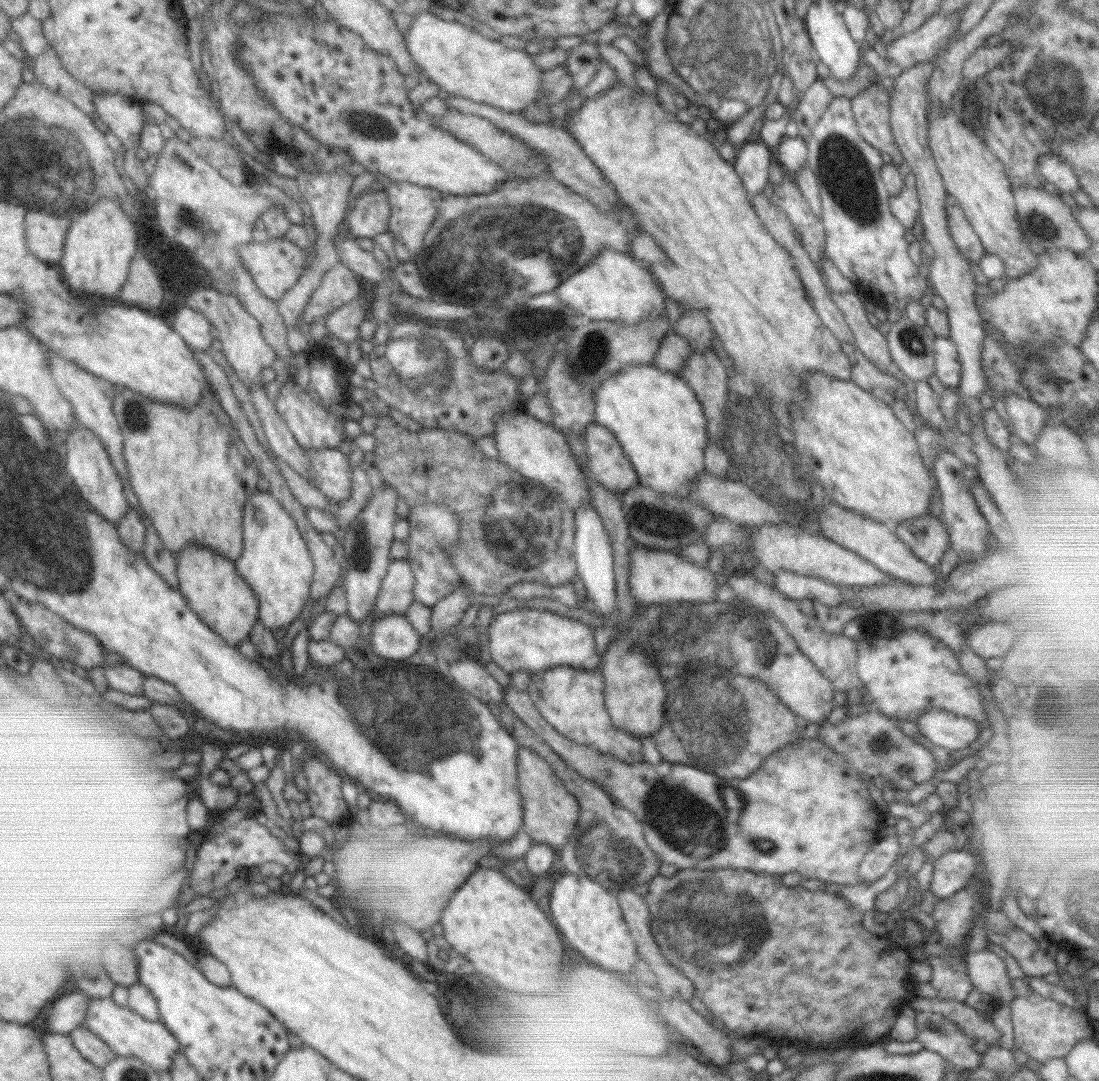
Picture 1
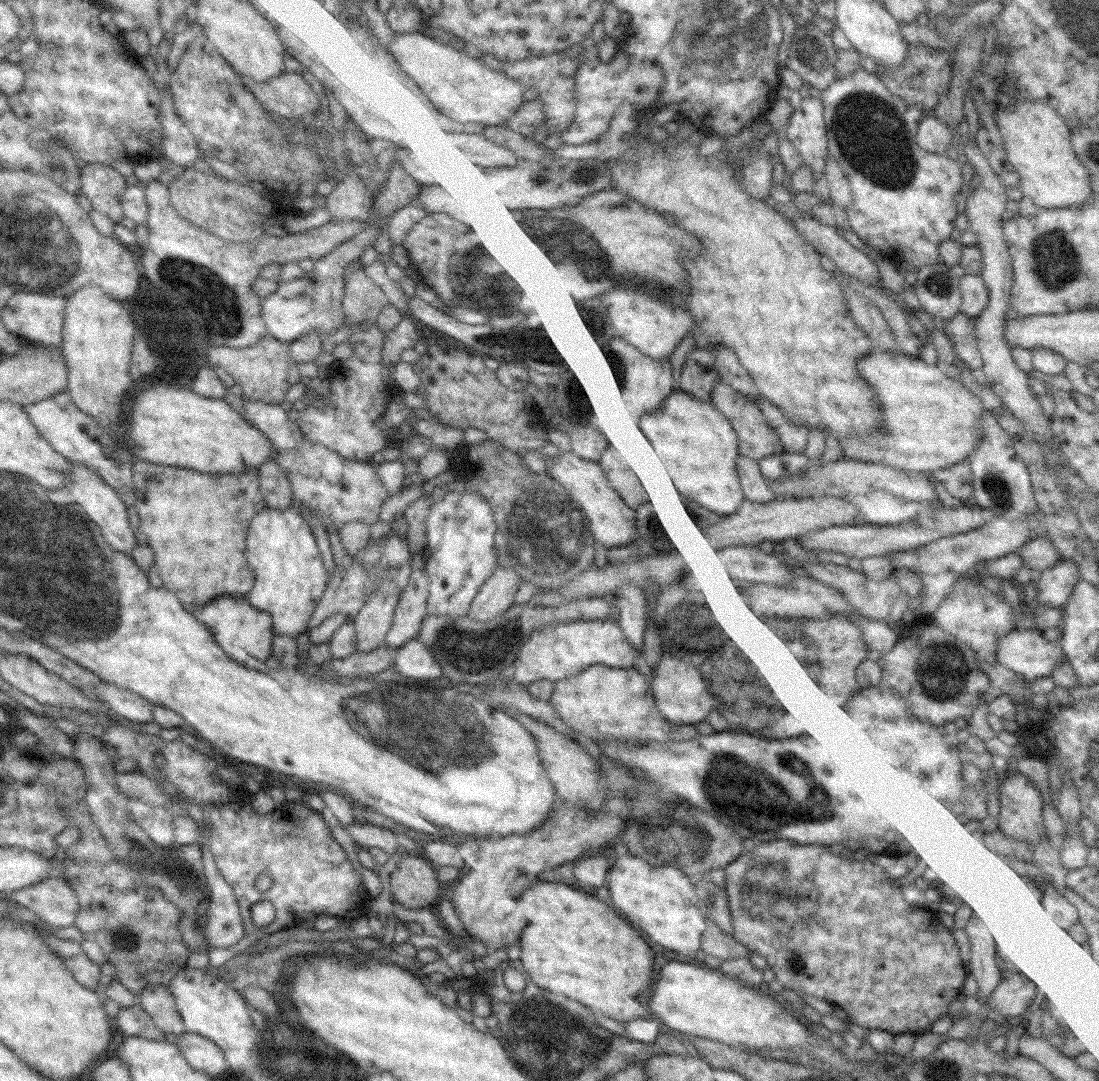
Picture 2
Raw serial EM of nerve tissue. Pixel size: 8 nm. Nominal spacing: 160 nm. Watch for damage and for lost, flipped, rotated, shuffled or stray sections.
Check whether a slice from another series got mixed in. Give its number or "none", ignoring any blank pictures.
none

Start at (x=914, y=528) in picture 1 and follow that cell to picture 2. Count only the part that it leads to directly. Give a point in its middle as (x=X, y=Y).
(x=958, y=480)

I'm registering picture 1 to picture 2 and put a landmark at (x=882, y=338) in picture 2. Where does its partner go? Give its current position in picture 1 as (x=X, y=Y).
(x=863, y=378)

